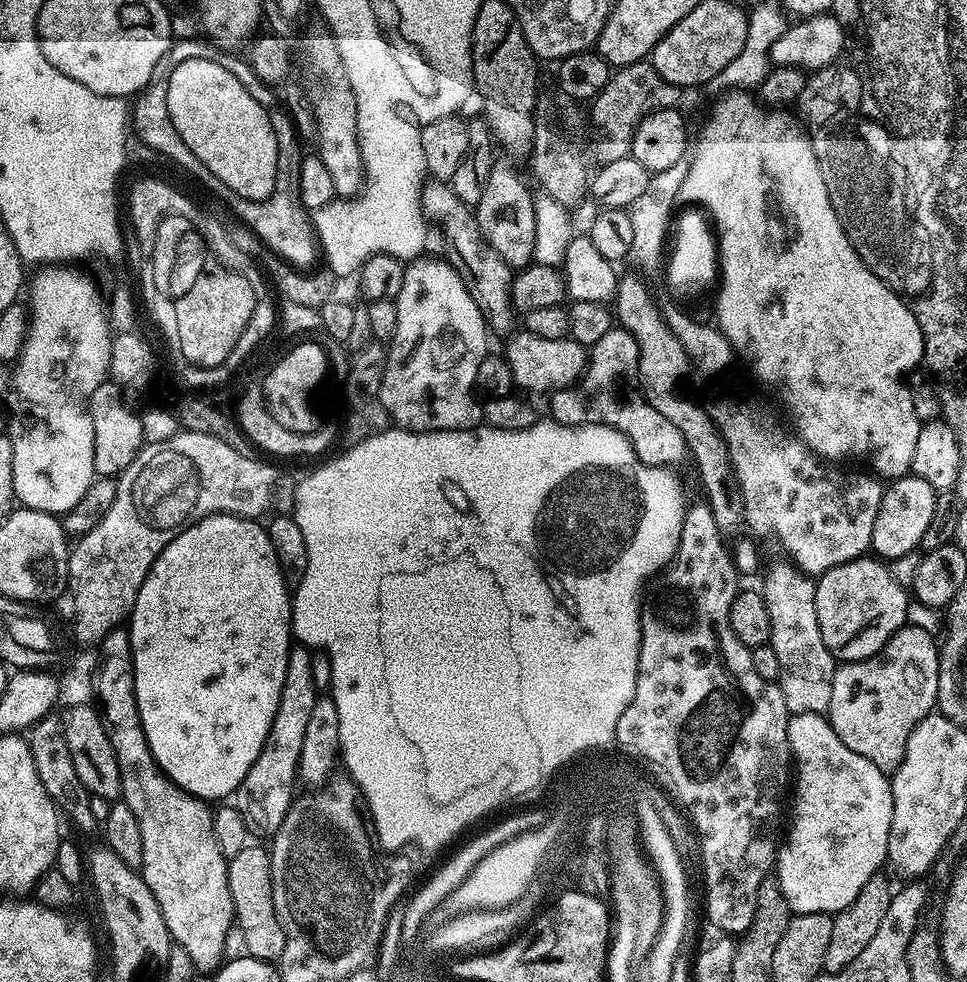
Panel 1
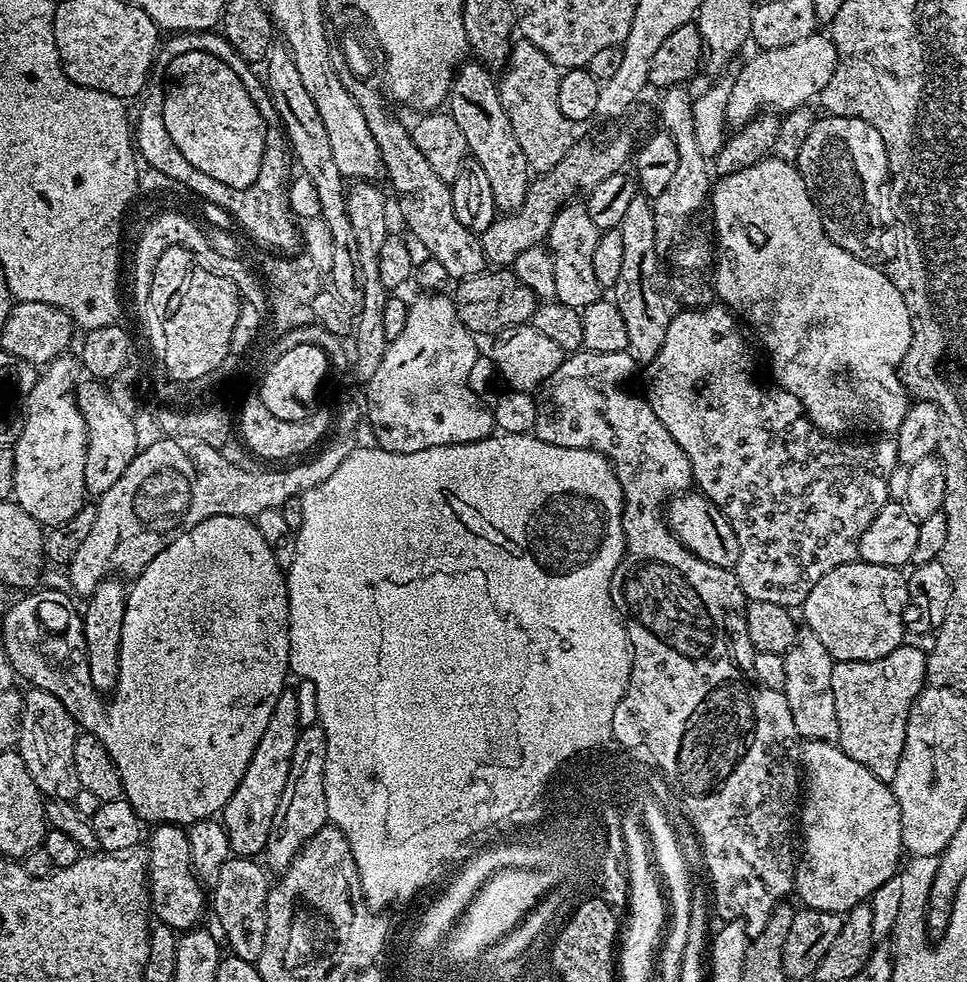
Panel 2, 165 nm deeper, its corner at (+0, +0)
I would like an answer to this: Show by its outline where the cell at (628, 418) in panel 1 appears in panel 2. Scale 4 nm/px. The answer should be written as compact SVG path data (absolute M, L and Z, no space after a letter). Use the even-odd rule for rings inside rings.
M581 350L565 355L558 370L554 370L554 374L550 374L550 378L538 389L534 435L547 444L562 444L565 448L592 448L612 461L612 469L615 470L624 491L624 557L620 559L612 575L612 602L622 609L624 629L628 632L628 643L632 645L632 677L628 679L628 690L623 698L628 710L626 714L615 719L616 734L627 745L647 745L655 756L667 763L671 781L685 787L687 807L691 808L688 816L691 817L704 848L706 876L710 881L711 895L714 897L715 915L717 912L721 916L719 919L724 922L737 918L743 920L746 934L751 938L766 929L767 919L775 910L776 904L788 898L788 895L791 897L794 892L798 856L795 851L792 853L792 836L788 831L794 828L794 821L798 816L798 801L802 796L802 769L799 765L801 741L794 730L794 718L790 718L790 706L784 693L762 686L754 676L754 649L750 642L750 634L746 632L746 597L740 583L737 580L728 580L728 576L720 580L720 572L712 572L712 567L704 568L704 562L696 564L696 555L685 548L678 539L660 540L660 544L652 544L652 540L648 540L648 536L656 536L656 524L648 524L648 516L640 516L640 508L644 508L645 505L644 500L640 500L640 496L644 496L644 476L640 476L640 472L632 472L632 480L628 480L624 464L652 464L652 468L656 468L656 476L672 476L672 472L676 472L672 464L680 464L680 472L692 472L692 468L684 468L686 454L682 446L678 446L678 442L670 438L670 430L666 430L666 426L658 422L658 414L654 414L647 399L643 395L635 396L624 385L636 367L638 361L629 351L602 354Z

